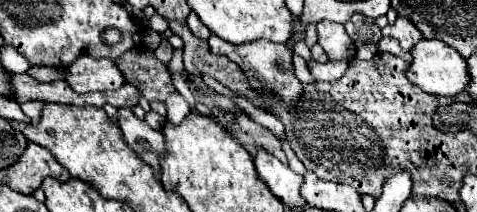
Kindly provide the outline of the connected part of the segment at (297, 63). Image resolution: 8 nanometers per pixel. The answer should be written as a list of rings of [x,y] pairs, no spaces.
[[[294,57],[294,61],[292,61],[292,65],[294,65],[294,75],[302,81],[302,83],[314,83],[314,79],[312,79],[312,75],[310,75],[310,71],[308,71],[308,67],[306,67],[306,61],[300,57]]]

